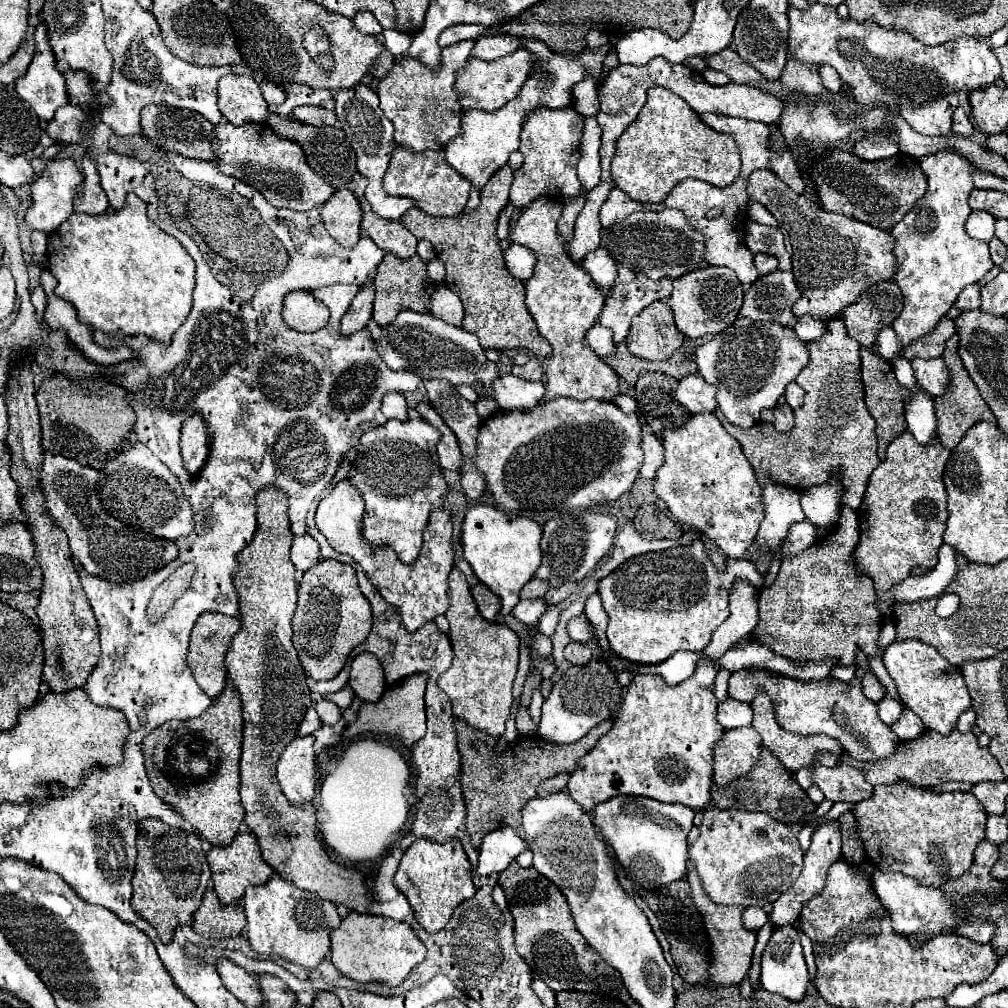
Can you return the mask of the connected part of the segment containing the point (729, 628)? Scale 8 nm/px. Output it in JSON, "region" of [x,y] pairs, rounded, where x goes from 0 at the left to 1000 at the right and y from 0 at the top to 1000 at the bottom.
{"region":[[[732,576],[724,588],[724,612],[708,626],[698,650],[716,650],[730,638],[730,634],[742,632],[752,618],[752,586],[742,576]]]}

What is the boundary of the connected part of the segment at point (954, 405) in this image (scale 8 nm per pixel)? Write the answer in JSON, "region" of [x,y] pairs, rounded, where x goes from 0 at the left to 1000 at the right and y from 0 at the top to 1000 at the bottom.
{"region":[[[948,334],[940,336],[937,352],[935,352],[937,358],[938,358],[938,362],[940,362],[940,366],[942,366],[942,370],[944,370],[944,384],[940,384],[940,392],[937,392],[935,398],[933,396],[927,398],[927,406],[929,406],[929,414],[931,414],[931,436],[942,447],[952,439],[952,436],[958,432],[958,428],[966,420],[970,420],[970,418],[988,420],[988,414],[984,412],[984,408],[980,406],[980,402],[974,398],[968,382],[964,380],[960,368],[956,366],[956,360],[954,360],[954,356],[950,354],[950,348],[948,348],[948,340],[950,340]]]}

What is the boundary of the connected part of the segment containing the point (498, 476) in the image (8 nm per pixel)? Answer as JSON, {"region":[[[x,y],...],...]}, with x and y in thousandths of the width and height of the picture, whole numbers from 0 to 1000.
{"region":[[[554,394],[540,402],[532,402],[522,408],[492,408],[478,418],[472,438],[470,463],[480,471],[482,483],[488,489],[492,501],[500,509],[520,507],[546,507],[546,505],[583,505],[611,497],[625,487],[633,467],[637,463],[635,445],[635,416],[629,410],[617,410],[605,398],[571,398],[565,394]]]}

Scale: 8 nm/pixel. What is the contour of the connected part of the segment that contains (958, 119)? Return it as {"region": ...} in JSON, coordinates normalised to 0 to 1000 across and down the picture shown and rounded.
{"region":[[[950,106],[946,110],[946,114],[944,114],[944,130],[948,134],[954,134],[954,136],[960,136],[960,134],[966,132],[966,126],[964,126],[964,122],[962,122],[956,106]]]}

